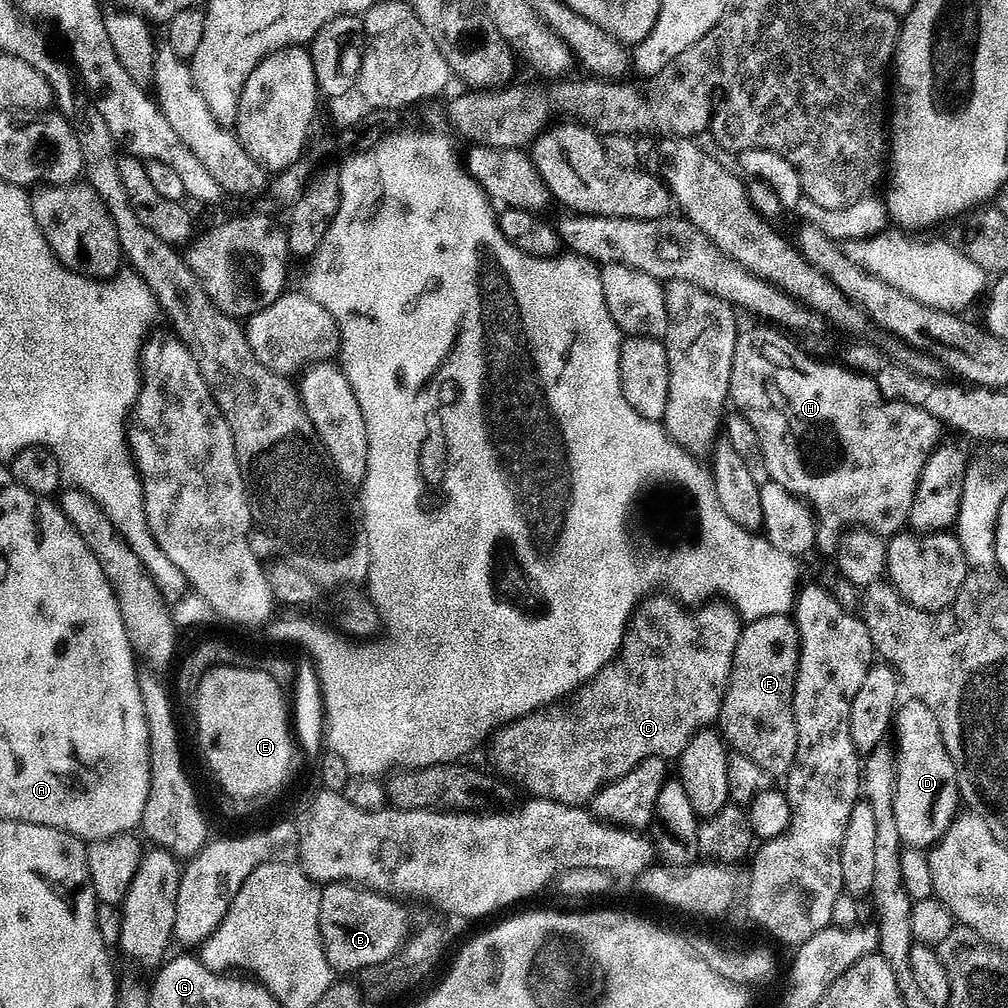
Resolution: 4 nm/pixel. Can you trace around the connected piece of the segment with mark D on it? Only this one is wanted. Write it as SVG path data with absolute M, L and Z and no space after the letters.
M908 728L895 745L896 793L894 794L894 818L898 822L901 845L912 850L937 847L947 836L953 821L958 818L956 807L962 801L956 790L952 764L940 745L939 735L920 728Z

